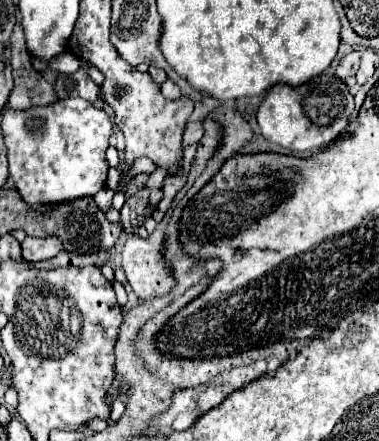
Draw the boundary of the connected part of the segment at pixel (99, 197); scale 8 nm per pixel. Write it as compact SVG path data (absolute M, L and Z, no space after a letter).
M104 188L104 190L100 190L100 192L94 194L94 202L96 202L96 206L98 206L102 212L108 212L108 208L112 206L112 198L114 198L114 194L112 194L112 190L108 190L108 188Z

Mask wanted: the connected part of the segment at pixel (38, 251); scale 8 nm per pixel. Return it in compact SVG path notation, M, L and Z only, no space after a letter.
M26 236L20 246L22 246L22 258L28 262L48 260L62 250L62 246L60 246L60 242L56 242L56 238L28 238Z

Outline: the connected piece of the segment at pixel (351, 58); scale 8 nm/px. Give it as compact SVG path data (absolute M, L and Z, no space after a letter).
M352 51L336 68L338 76L345 79L349 76L354 76L360 67L361 54L359 51Z

